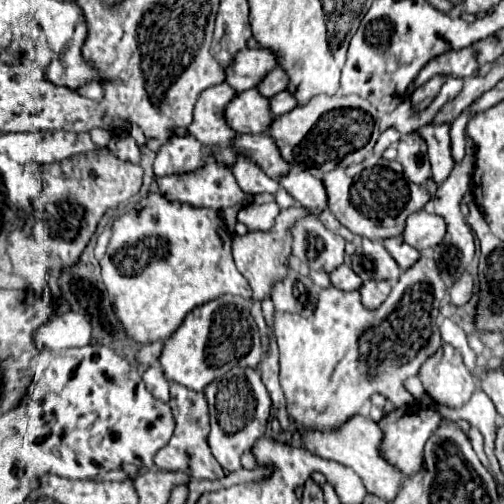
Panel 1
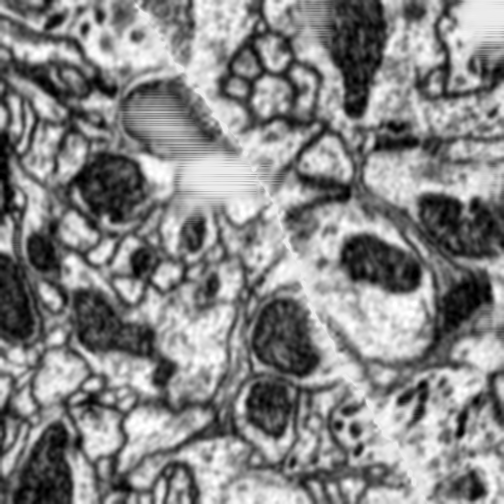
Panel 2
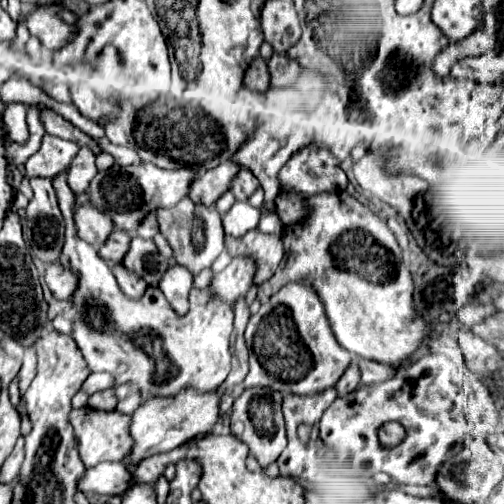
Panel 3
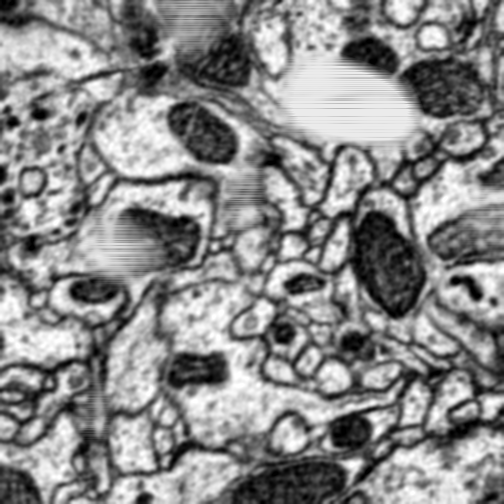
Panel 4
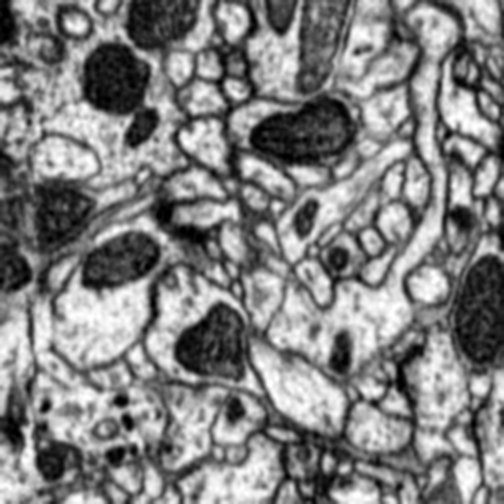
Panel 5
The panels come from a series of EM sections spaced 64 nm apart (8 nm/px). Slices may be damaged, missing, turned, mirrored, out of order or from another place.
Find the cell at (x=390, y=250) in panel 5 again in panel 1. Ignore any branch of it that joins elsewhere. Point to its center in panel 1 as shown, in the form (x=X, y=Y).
(x=373, y=294)

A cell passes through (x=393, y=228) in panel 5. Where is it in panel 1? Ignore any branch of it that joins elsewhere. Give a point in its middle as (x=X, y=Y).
(x=425, y=230)

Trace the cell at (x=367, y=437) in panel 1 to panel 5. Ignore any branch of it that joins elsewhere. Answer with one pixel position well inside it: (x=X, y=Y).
(x=317, y=405)

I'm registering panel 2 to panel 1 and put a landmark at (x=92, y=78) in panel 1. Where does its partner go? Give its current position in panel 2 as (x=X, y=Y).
(x=426, y=79)

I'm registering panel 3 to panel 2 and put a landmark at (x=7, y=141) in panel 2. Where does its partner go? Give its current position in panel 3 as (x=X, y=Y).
(x=17, y=150)

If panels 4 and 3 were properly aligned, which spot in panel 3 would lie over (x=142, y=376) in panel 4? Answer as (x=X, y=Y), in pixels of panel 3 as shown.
(x=172, y=405)

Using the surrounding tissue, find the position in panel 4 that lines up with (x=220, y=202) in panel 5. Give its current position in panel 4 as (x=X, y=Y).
(x=299, y=205)

